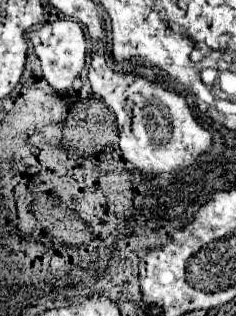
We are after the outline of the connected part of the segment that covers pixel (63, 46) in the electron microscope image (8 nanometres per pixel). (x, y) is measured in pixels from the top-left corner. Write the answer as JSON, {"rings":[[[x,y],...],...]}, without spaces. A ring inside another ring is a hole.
{"rings":[[[57,20],[51,24],[41,26],[39,30],[29,34],[29,40],[35,48],[35,54],[41,60],[43,68],[43,78],[59,92],[67,90],[73,80],[79,76],[81,68],[85,66],[85,56],[87,56],[87,40],[83,28],[75,20]]]}

